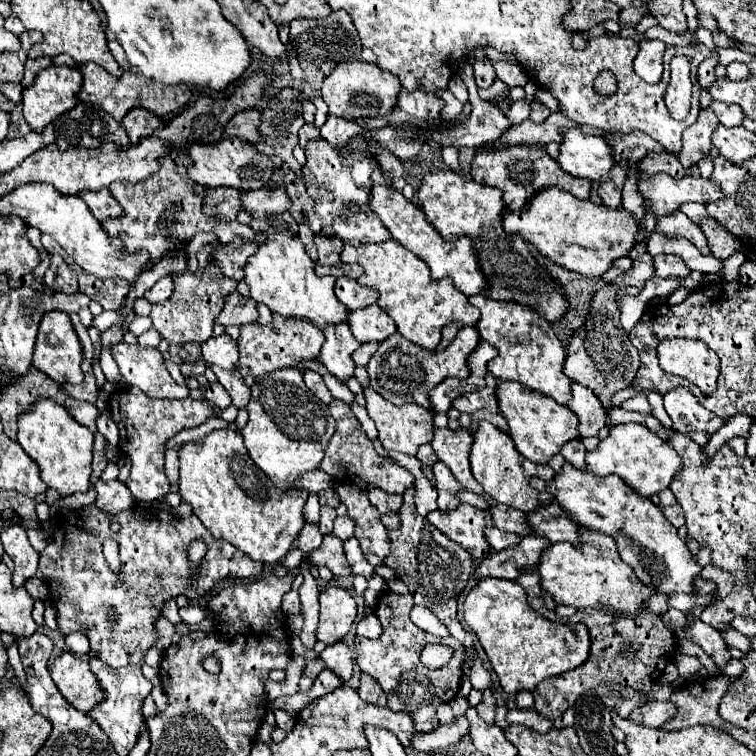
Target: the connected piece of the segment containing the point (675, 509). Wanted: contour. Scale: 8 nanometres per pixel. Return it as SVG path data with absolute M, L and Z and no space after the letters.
M675 503L675 505L671 505L671 507L665 507L663 513L665 513L665 517L667 517L677 529L685 525L685 513L683 513L683 509L681 509L679 503Z

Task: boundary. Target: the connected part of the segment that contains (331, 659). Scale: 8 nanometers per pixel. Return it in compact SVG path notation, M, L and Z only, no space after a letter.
M339 641L339 643L335 643L335 645L327 645L327 647L321 651L319 657L321 657L321 659L325 661L325 665L327 665L335 675L339 675L343 681L347 681L347 679L351 677L351 673L353 673L353 653L351 653L351 649L347 647L347 643Z

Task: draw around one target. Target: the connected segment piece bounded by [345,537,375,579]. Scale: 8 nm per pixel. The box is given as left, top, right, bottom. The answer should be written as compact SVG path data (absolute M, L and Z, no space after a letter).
M355 537L345 541L345 555L347 555L351 571L355 575L363 575L363 577L369 579L375 573L373 565L367 561L367 557L365 557L365 553L363 553L363 549L361 549L361 545L359 545L359 541Z

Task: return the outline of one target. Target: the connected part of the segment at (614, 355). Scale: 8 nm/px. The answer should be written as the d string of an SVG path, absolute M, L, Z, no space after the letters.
M645 253L637 261L633 261L631 271L625 271L611 285L607 285L599 293L595 293L595 297L591 301L591 313L587 317L587 323L571 337L569 349L567 349L567 359L563 365L565 375L571 381L589 387L601 399L601 405L607 411L613 409L613 403L611 403L613 395L619 389L629 387L635 381L635 373L639 369L639 353L633 347L633 343L629 341L629 335L623 331L623 327L619 323L619 309L615 305L615 293L619 291L619 287L625 287L625 285L641 287L637 281L639 275L641 275L641 285L645 285L645 281L655 277L653 257L649 253Z

